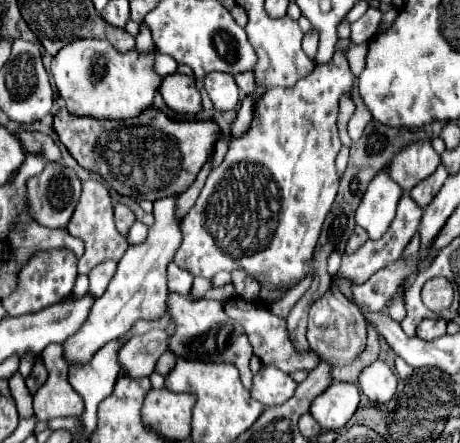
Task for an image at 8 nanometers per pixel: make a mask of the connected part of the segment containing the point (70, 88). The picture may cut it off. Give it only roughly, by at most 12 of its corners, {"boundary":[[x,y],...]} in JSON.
{"boundary":[[89,38],[51,74],[71,114],[109,120],[151,106],[153,54]]}

